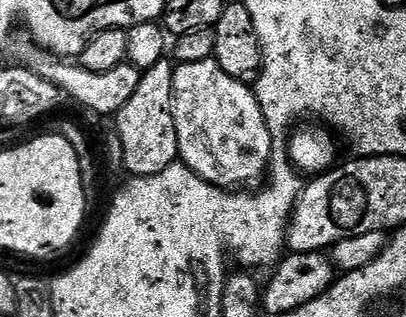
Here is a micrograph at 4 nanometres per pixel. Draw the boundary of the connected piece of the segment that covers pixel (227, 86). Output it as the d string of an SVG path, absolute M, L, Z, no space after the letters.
M215 58L193 63L181 63L174 70L174 93L172 94L174 125L178 129L179 158L198 177L216 187L240 189L244 183L263 180L272 162L274 140L266 125L255 90L245 80L230 77L219 67Z

